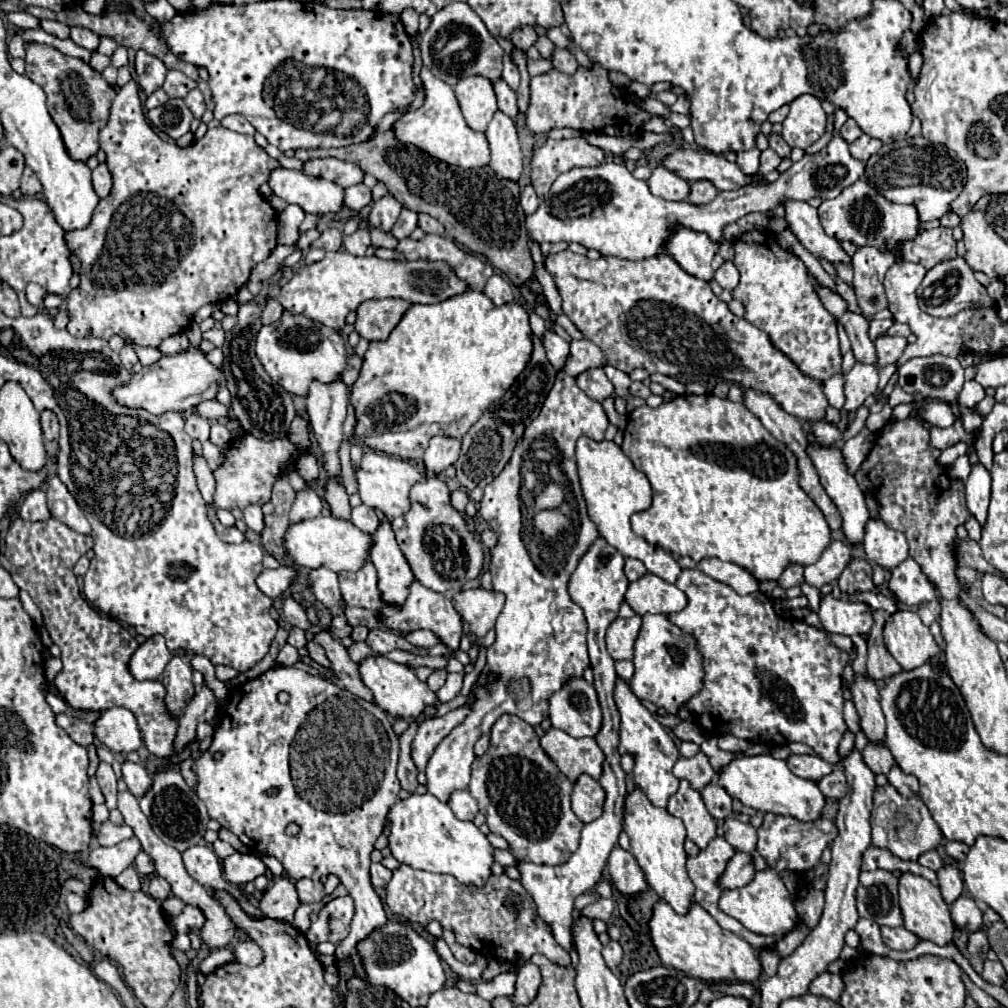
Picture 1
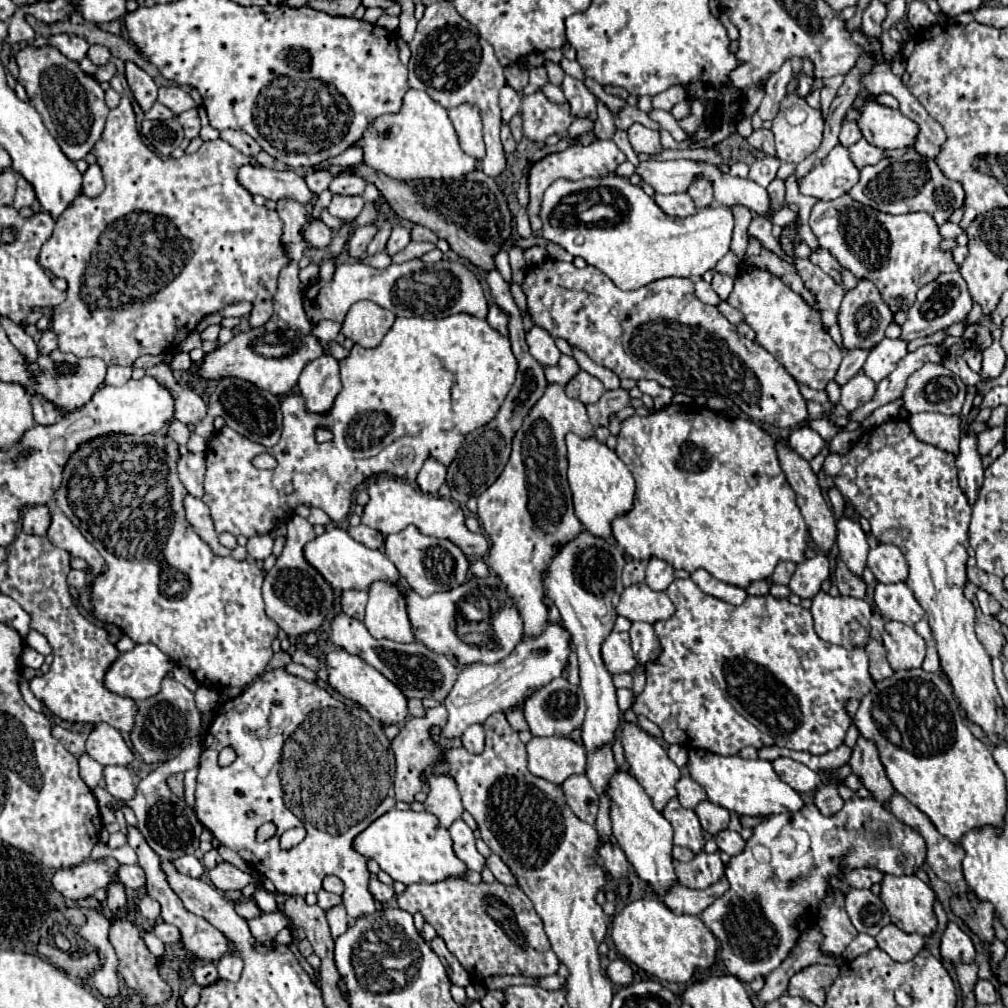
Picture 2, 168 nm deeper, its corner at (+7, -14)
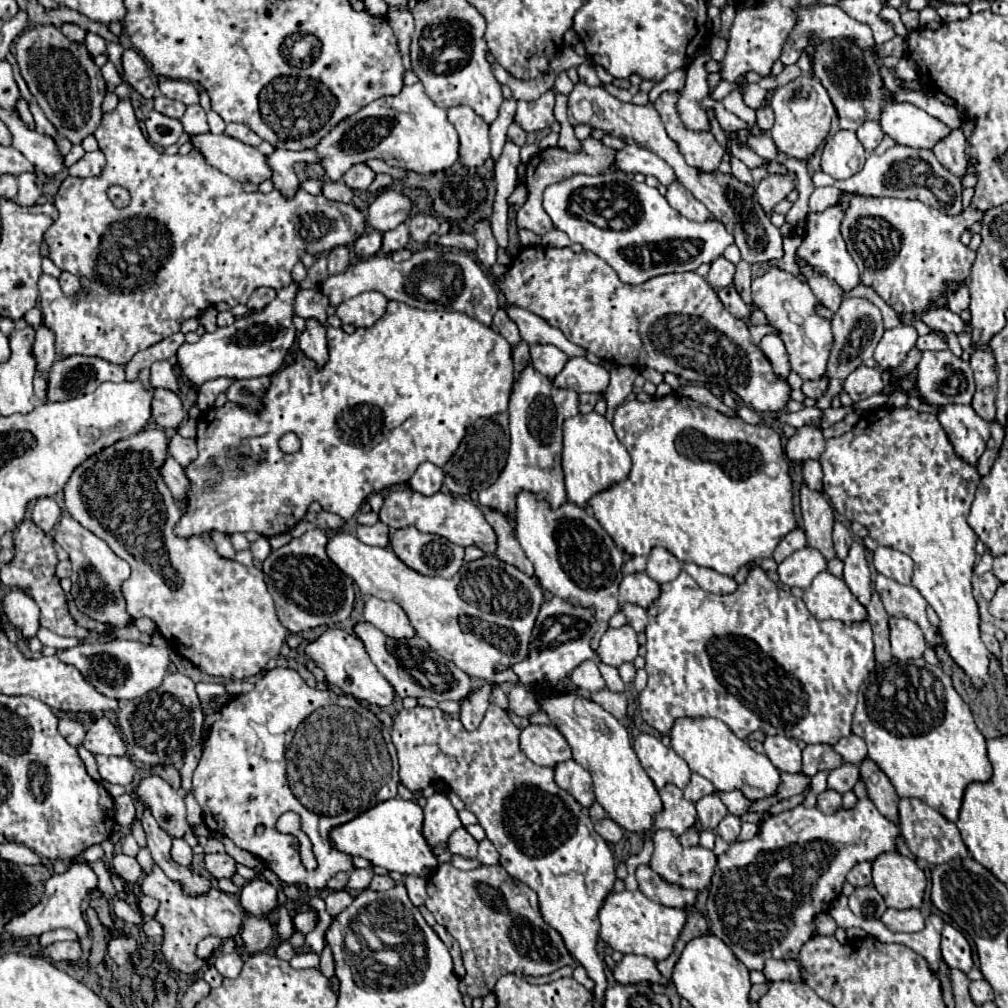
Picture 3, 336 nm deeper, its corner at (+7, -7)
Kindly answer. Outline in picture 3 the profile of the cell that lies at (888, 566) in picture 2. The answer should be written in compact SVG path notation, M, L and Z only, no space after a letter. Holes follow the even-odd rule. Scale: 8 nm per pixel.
M877 547L873 555L873 565L885 577L891 577L903 585L911 583L913 561L901 551L895 551L891 547Z

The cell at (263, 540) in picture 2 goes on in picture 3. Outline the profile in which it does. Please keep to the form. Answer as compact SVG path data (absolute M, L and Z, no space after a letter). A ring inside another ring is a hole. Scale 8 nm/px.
M259 537L255 543L251 543L251 553L257 561L265 561L267 555L271 553L271 545L269 545L269 539L267 537Z

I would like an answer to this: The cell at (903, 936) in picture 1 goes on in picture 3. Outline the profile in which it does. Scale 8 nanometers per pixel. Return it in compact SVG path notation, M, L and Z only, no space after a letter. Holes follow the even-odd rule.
M911 907L911 909L887 909L881 915L881 921L887 925L887 929L891 931L903 931L903 933L915 933L921 931L925 927L925 917L919 909Z

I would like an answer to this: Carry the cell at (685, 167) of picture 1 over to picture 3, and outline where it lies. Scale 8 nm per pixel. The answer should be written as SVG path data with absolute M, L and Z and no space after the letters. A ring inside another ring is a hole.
M625 145L623 149L615 151L613 167L623 173L641 173L641 175L655 175L661 185L671 185L675 181L675 173L663 159L655 153L639 147L639 145Z

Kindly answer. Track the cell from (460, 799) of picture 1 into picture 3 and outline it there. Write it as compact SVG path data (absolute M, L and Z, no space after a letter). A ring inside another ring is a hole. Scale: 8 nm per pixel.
M459 827L449 839L449 851L453 855L461 855L465 859L475 859L477 857L477 841L465 831L465 827Z

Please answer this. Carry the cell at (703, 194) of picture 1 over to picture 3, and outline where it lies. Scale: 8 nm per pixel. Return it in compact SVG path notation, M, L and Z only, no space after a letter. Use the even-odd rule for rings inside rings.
M663 91L655 101L667 133L675 139L693 167L703 167L703 171L715 171L723 159L723 147L717 143L711 131L691 131L685 127L677 113L677 101L681 91Z

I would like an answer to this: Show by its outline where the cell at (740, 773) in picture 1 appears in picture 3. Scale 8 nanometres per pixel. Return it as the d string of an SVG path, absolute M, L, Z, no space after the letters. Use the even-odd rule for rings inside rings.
M681 717L675 719L669 731L671 747L683 757L693 773L709 779L717 791L739 789L749 799L763 799L777 791L779 771L767 759L767 755L755 753L743 739L739 739L721 719L715 717Z

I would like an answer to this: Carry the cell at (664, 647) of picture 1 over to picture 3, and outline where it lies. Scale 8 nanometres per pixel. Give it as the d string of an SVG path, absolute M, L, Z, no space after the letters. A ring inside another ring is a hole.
M625 603L625 605L621 605L621 613L627 617L629 625L631 625L637 633L645 631L645 627L647 627L647 611L645 611L643 607L633 605L633 603Z

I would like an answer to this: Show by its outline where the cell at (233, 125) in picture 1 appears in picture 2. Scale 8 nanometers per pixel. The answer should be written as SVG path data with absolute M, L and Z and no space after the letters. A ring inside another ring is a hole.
M223 130L221 138L225 142L229 142L231 146L235 146L237 150L241 150L243 154L247 154L247 156L257 156L261 152L259 144L249 134L245 134L241 130Z

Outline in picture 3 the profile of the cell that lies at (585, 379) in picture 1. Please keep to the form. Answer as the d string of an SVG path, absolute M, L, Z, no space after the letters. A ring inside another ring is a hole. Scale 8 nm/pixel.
M571 357L563 371L553 377L553 385L573 389L577 393L603 393L609 385L609 373L605 367L595 365L585 357Z

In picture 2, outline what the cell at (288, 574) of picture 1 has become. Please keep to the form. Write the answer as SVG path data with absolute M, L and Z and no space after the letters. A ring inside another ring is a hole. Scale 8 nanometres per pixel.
M291 516L287 522L287 540L283 546L281 556L277 558L275 566L265 574L263 582L263 600L265 600L265 612L271 620L277 622L277 626L287 632L289 636L299 636L311 630L317 630L323 620L329 620L331 614L335 614L335 594L333 588L317 574L317 570L311 570L303 558L303 546L315 538L313 526L301 518Z

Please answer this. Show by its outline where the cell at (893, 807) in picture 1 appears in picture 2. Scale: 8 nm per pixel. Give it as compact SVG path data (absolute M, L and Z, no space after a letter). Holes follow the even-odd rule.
M851 798L845 802L839 814L823 816L815 804L805 804L799 814L773 814L755 826L753 836L747 840L743 854L731 858L725 868L725 876L731 884L727 894L719 896L703 914L701 920L715 934L721 948L721 958L729 972L737 976L741 982L751 982L757 976L767 976L775 970L785 956L795 946L797 938L805 928L809 928L819 914L819 902L829 890L827 876L839 876L839 866L845 862L845 872L861 866L877 868L885 874L893 876L913 876L925 862L927 846L923 836L911 826L903 824L893 816L893 812L875 798ZM803 830L809 836L809 846L803 848ZM755 846L765 846L771 854L769 862L757 862L753 856ZM895 850L895 854L893 854ZM775 876L777 882L769 882Z

